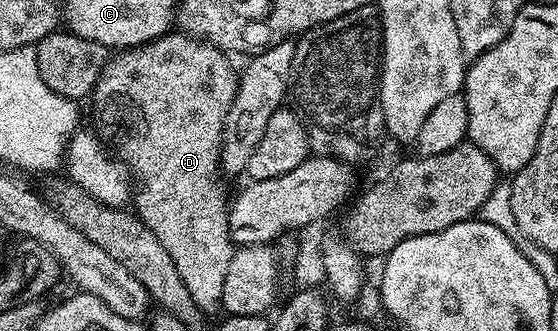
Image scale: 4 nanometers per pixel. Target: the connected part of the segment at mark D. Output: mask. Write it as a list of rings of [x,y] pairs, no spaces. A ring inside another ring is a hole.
[[[166,34],[159,37],[158,40],[152,40],[149,44],[141,45],[139,48],[127,48],[118,51],[106,64],[99,82],[94,86],[91,101],[93,100],[94,106],[98,108],[98,122],[103,127],[110,128],[114,138],[117,139],[116,155],[125,165],[132,183],[135,185],[136,215],[140,216],[141,221],[149,227],[151,234],[155,234],[155,238],[159,238],[159,242],[163,242],[163,250],[167,250],[167,254],[171,254],[171,262],[175,262],[175,270],[179,270],[179,278],[183,278],[183,283],[187,286],[191,298],[195,298],[195,306],[199,306],[201,312],[212,314],[213,311],[218,311],[223,298],[223,282],[227,279],[227,270],[231,267],[231,258],[235,251],[234,242],[229,237],[230,201],[227,196],[225,200],[225,188],[221,185],[221,180],[223,180],[221,152],[228,111],[231,110],[233,99],[237,94],[239,72],[238,69],[233,69],[233,64],[229,61],[232,59],[215,45],[206,44],[203,40],[195,40],[192,36],[184,34],[173,35]]]

